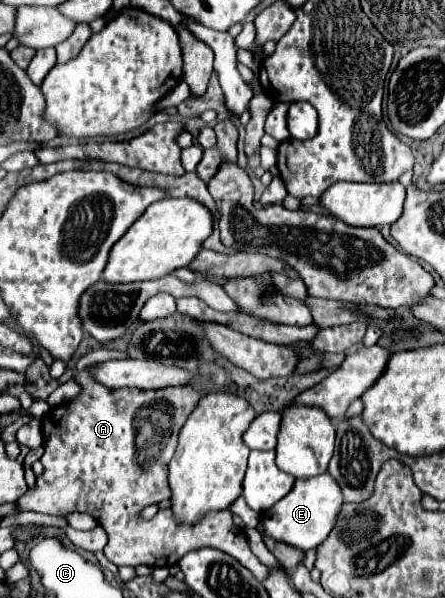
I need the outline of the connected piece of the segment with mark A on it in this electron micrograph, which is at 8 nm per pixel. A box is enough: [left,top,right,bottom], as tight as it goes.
[18,371,270,581]

